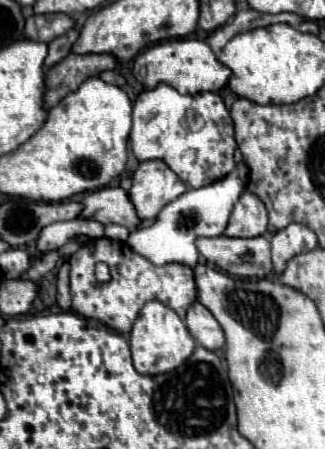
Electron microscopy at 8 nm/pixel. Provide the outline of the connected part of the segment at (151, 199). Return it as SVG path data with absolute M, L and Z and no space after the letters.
M164 160L140 162L132 180L130 196L142 220L156 220L158 212L168 202L188 190L188 186L166 166Z

